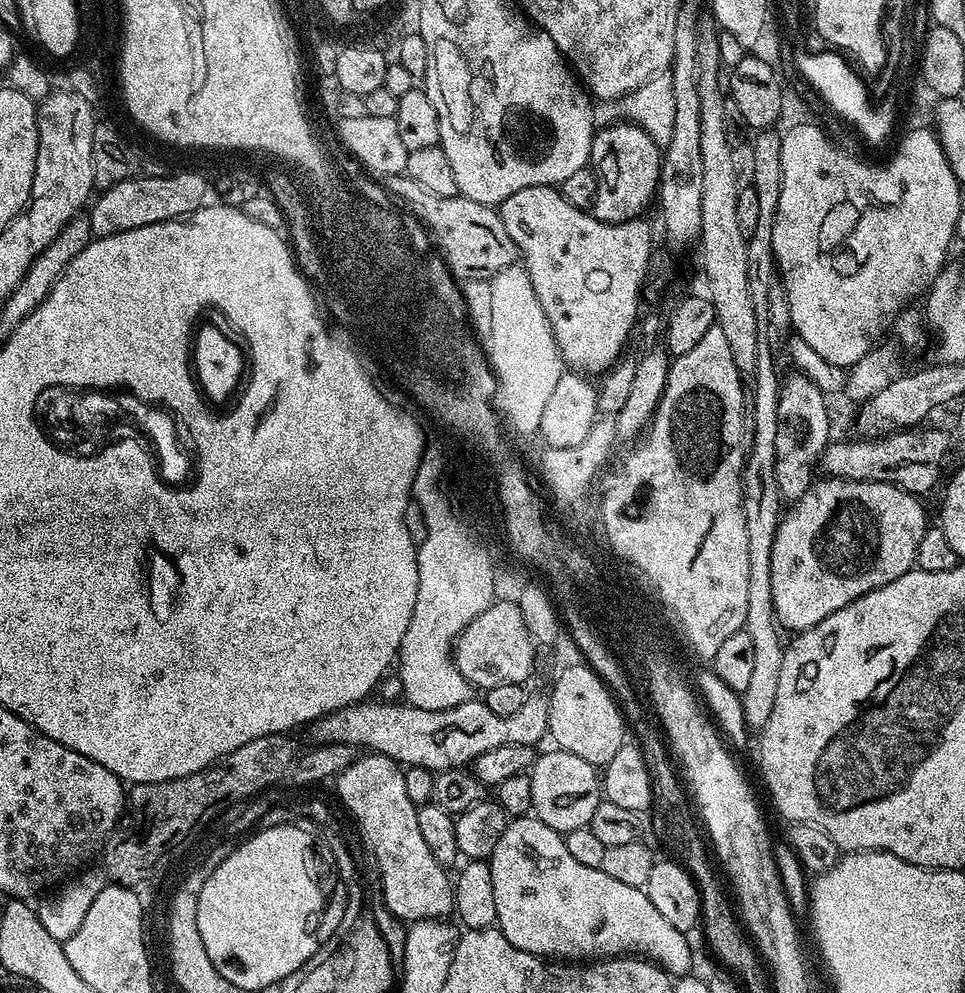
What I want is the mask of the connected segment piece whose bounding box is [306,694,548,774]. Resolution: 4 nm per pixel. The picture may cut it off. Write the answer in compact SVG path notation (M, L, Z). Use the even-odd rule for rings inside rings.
M544 694L541 696L529 695L522 707L516 713L510 714L510 718L502 718L498 714L493 714L490 706L486 706L483 699L480 698L470 698L466 702L446 710L422 710L407 702L399 702L400 704L372 703L352 704L349 708L323 716L321 720L312 721L306 728L309 738L312 739L311 743L316 746L351 744L372 754L389 756L401 766L428 768L435 774L471 765L476 757L486 754L486 750L495 750L498 746L522 746L523 744L536 746L539 745L540 739L548 736L548 698Z

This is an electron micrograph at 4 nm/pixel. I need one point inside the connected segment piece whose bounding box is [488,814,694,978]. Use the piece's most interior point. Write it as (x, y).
(548, 904)

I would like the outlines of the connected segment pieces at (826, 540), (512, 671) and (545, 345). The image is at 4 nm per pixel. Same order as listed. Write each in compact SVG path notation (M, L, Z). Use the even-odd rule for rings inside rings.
M820 479L809 486L802 498L795 500L789 512L787 509L783 513L772 547L770 586L776 623L781 629L789 628L792 634L818 626L818 622L830 618L834 610L842 610L842 606L870 594L870 590L878 590L894 582L894 578L913 571L918 544L930 526L928 512L920 501L923 499L898 486L865 480Z
M503 598L497 599L462 634L454 645L456 668L476 690L487 690L503 684L529 683L532 667L536 664L537 645L528 632L526 622L522 618L519 603Z
M523 266L503 268L490 280L491 327L486 339L487 360L496 376L498 408L503 419L520 432L539 433L542 410L566 365L560 358L550 322L538 302L538 294L530 286L528 272Z

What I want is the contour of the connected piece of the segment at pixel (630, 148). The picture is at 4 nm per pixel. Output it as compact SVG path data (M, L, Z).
M613 122L601 127L592 138L590 167L596 173L596 193L592 199L591 213L607 224L621 224L645 215L648 207L653 207L657 199L656 188L660 184L661 145L655 144L637 124L631 122Z

